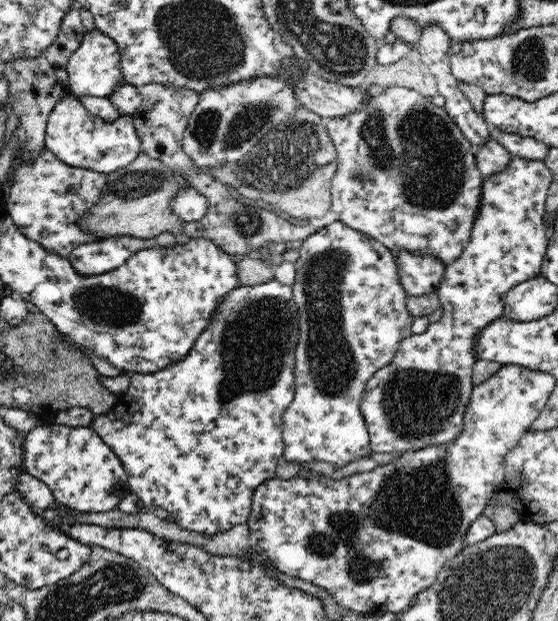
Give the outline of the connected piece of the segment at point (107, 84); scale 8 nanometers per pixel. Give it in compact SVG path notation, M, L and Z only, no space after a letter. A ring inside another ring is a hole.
M97 28L86 32L81 45L72 53L67 62L69 78L69 91L71 95L79 98L81 95L92 97L108 97L113 90L124 81L121 73L121 58L118 45L108 35Z

